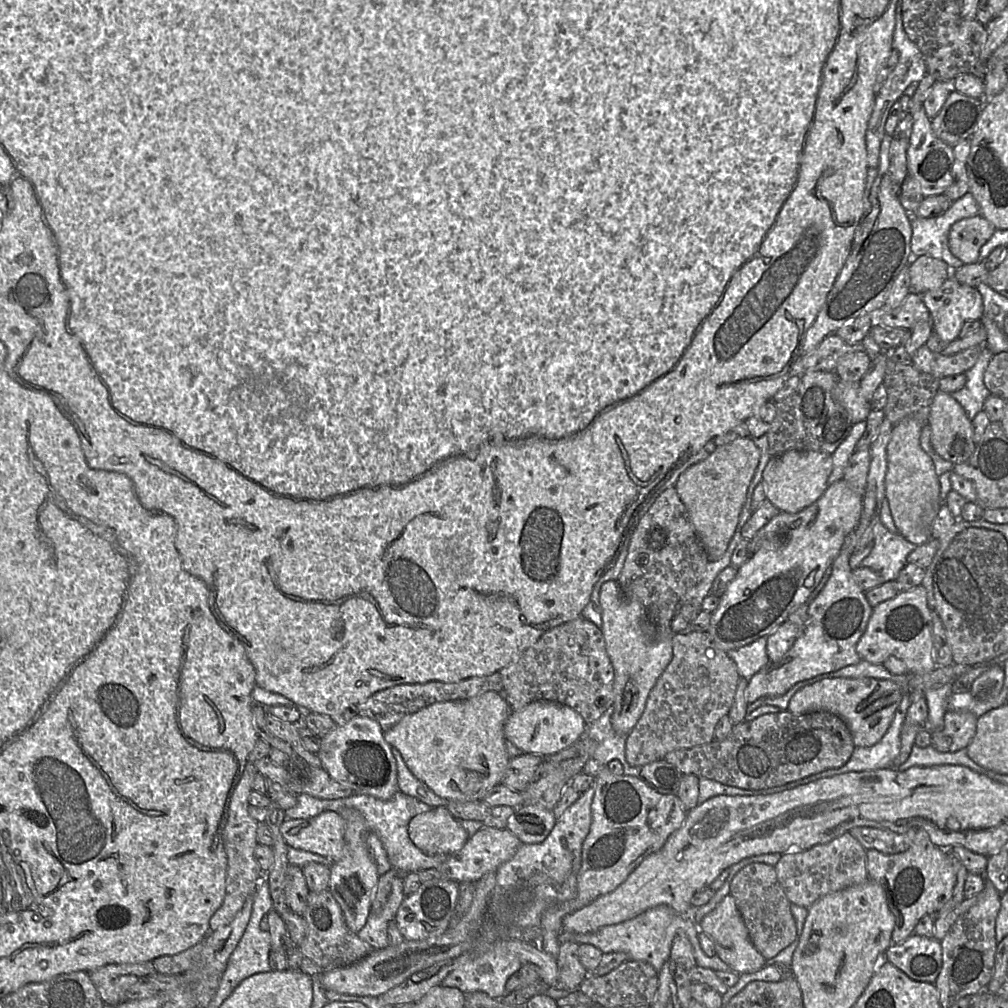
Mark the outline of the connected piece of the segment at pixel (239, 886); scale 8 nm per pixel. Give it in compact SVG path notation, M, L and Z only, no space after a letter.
M247 762L243 775L231 797L228 817L223 828L223 848L227 858L226 893L223 903L210 919L210 931L215 931L229 924L234 919L243 907L246 899L255 895L260 878L263 877L263 874L266 874L254 856L254 850L258 844L257 824L259 822L248 813L249 795L253 790L252 785L257 773L258 771L254 764Z

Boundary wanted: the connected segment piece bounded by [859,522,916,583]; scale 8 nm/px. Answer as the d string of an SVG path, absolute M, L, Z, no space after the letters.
M880 522L873 527L873 534L873 549L859 567L877 572L883 578L883 583L894 582L916 546L899 533L891 533Z

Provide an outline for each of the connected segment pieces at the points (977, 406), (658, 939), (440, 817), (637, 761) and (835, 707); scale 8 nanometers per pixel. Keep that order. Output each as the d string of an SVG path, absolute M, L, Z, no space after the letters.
M985 346L975 363L966 371L965 386L950 395L964 408L967 417L972 421L983 410L985 400L990 396L989 390L984 384L984 373L994 354Z
M658 905L638 916L627 921L604 926L594 932L577 934L561 931L558 935L560 944L566 941L572 941L577 944L589 943L603 953L624 952L628 955L629 960L644 961L651 964L659 973L664 963L670 959L671 947L677 934L684 934L690 940L693 947L693 954L696 965L716 971L730 971L729 966L723 962L717 954L713 957L707 956L701 948L698 933L699 924L696 923L690 913L677 913L666 905Z
M435 807L414 816L408 824L413 844L427 855L450 855L459 851L470 838L445 807Z
M708 632L674 634L673 657L649 693L645 709L626 736L628 763L642 767L664 760L672 751L714 741L718 721L728 714L740 679L737 666L726 651L718 648Z
M874 678L822 679L798 690L789 701L787 711L794 715L828 712L839 716L848 726L855 747L871 747L889 729L904 689L891 681Z

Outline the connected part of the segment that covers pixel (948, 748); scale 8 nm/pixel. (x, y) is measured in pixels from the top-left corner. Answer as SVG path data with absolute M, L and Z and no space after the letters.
M947 711L944 727L931 733L931 745L942 753L966 749L976 733L978 717L969 711Z

